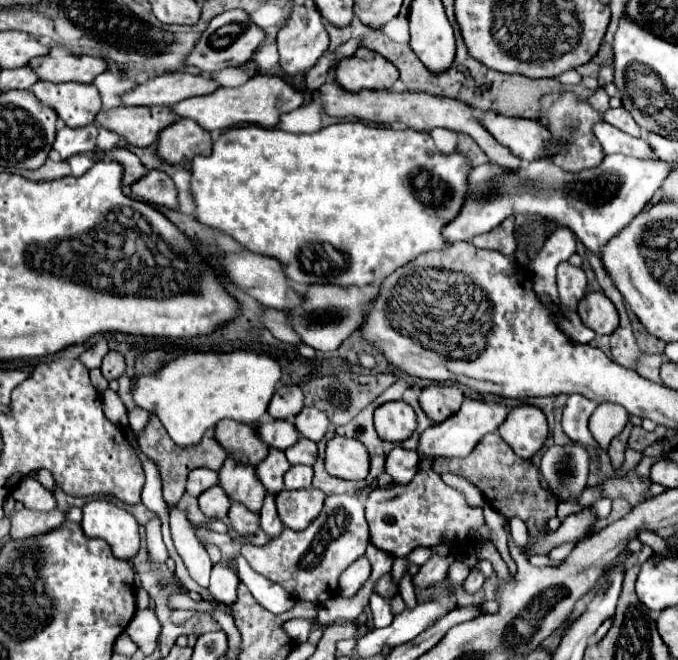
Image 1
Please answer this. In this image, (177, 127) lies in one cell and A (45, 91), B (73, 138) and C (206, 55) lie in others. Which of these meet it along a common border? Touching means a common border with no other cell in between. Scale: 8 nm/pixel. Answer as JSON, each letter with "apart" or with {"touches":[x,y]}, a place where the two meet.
{"A":"apart","B":"apart","C":"apart"}

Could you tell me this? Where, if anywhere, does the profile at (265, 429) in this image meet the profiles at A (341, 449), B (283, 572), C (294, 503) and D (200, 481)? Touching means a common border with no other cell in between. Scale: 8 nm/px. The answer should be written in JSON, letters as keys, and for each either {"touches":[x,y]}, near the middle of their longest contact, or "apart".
{"A":"apart","B":"apart","C":"apart","D":"apart"}

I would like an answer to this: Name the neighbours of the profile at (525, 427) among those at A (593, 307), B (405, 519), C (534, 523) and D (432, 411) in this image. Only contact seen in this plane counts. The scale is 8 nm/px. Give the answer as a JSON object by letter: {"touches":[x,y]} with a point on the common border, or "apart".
{"A":"apart","B":"apart","C":{"touches":[511,448]},"D":"apart"}

